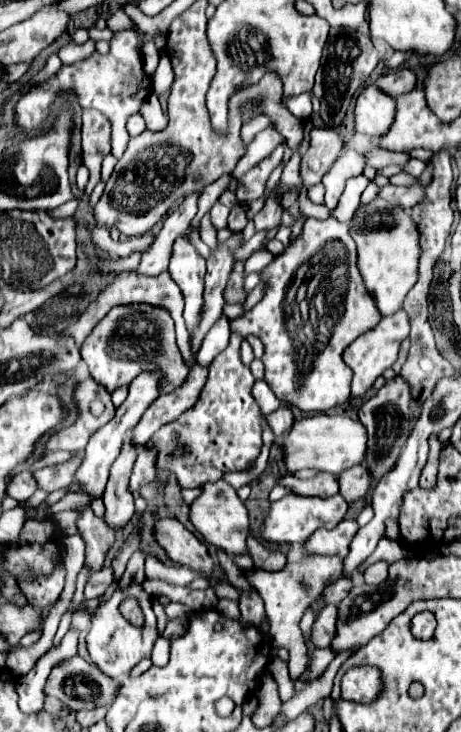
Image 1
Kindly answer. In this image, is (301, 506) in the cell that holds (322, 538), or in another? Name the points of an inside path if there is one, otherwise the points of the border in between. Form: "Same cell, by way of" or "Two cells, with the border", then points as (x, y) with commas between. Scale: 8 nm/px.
Two cells, with the border (304, 544), (304, 542), (307, 541), (307, 539), (309, 539), (309, 537), (315, 531), (317, 531), (317, 529), (334, 529), (345, 518)

